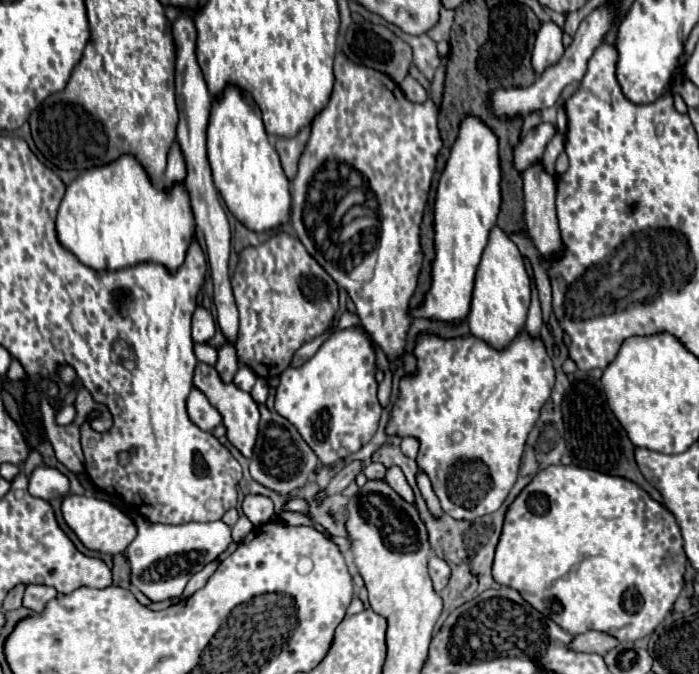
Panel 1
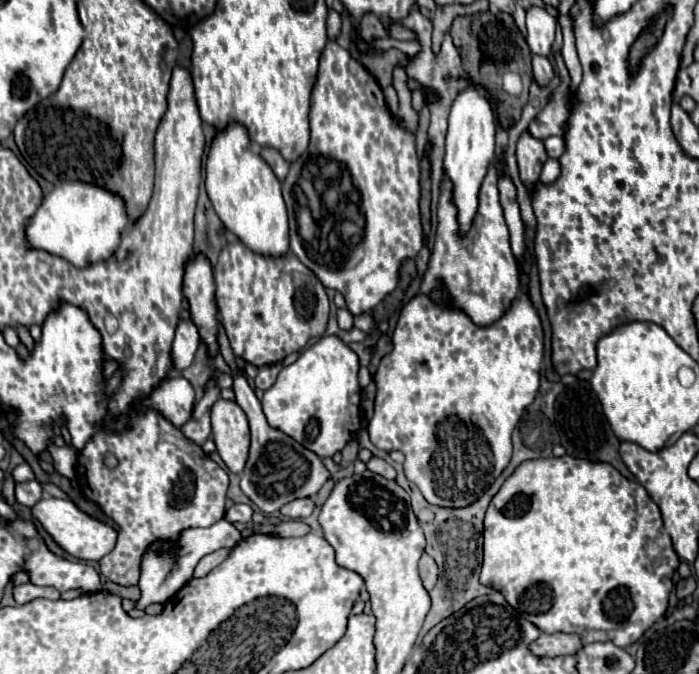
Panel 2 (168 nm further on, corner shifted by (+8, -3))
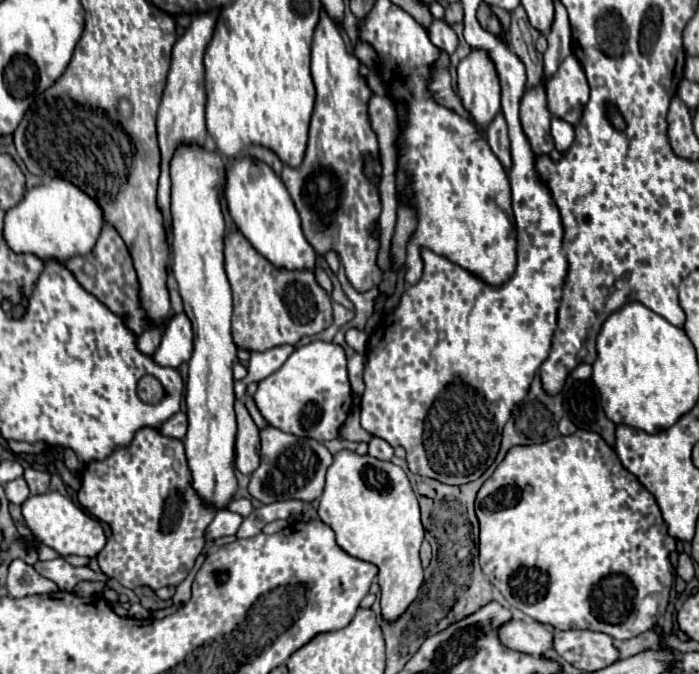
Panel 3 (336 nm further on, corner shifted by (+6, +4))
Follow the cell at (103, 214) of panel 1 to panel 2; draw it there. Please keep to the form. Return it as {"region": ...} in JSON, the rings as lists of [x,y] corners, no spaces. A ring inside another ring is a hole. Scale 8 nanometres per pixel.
{"region":[[[65,181],[43,197],[41,207],[29,223],[29,245],[59,255],[75,267],[87,267],[119,255],[121,233],[127,227],[129,215],[121,195],[93,183]]]}

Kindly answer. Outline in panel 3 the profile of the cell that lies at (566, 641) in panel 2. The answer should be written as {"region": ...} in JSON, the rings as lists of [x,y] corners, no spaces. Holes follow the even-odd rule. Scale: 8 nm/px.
{"region":[[[511,618],[499,626],[499,642],[515,652],[541,656],[551,648],[551,630],[537,620]]]}

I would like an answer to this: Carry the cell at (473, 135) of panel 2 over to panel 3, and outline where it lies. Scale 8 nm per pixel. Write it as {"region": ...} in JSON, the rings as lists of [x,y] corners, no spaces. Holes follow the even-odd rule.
{"region":[[[471,48],[469,56],[457,68],[459,96],[463,106],[475,118],[477,128],[487,130],[491,116],[501,110],[499,74],[487,50]]]}

